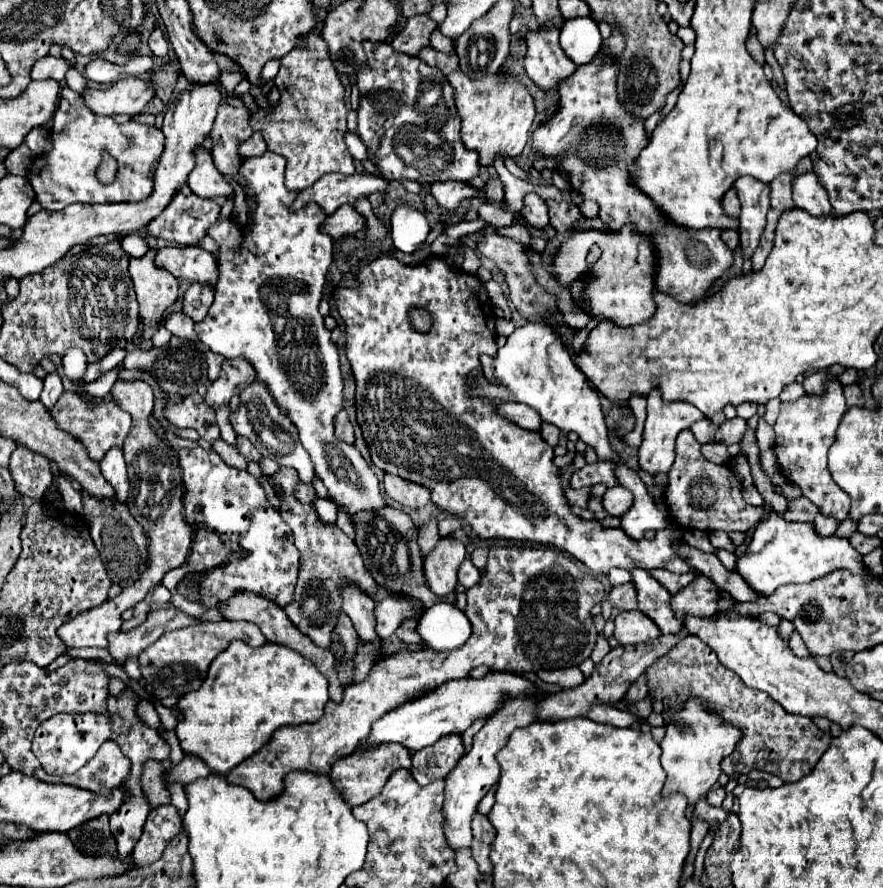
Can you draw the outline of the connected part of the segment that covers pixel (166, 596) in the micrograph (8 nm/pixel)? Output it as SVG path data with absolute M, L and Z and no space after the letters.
M155 586L155 590L151 592L151 604L153 606L157 606L157 608L161 608L161 606L169 606L169 602L171 602L171 592L165 588L165 586Z

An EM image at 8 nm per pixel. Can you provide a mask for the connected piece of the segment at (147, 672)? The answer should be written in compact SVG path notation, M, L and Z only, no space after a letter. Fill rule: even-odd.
M221 620L221 622L201 622L187 628L179 628L173 632L161 634L161 638L143 650L139 654L139 666L145 684L153 686L153 698L181 698L187 692L197 690L209 670L209 664L229 646L231 640L243 640L251 646L261 646L265 640L263 632L251 624L251 622L233 622L233 620Z

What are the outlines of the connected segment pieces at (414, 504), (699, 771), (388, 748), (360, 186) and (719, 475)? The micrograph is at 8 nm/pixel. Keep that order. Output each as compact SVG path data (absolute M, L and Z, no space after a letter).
M385 474L385 492L389 498L393 498L395 502L399 502L401 506L407 506L407 508L423 508L429 504L431 500L431 492L421 486L421 484L415 484L415 482L409 482L409 480L403 480L399 476L393 476L393 474Z
M697 698L689 700L669 722L667 734L661 742L661 766L667 774L667 782L663 786L663 798L669 798L675 792L681 792L691 806L695 806L701 798L707 796L711 786L717 782L721 774L721 760L729 756L739 742L741 732L717 718L715 714L709 714L705 710L705 704Z
M373 744L373 746L357 746L353 754L339 758L331 768L331 778L335 786L345 794L345 800L351 806L359 806L381 792L381 786L389 780L391 772L397 768L411 768L411 752L401 744Z
M355 172L353 176L345 174L325 174L321 176L309 190L303 190L295 204L293 210L299 210L307 202L319 204L327 214L333 214L337 208L343 204L355 204L359 198L371 196L375 192L387 192L389 182L369 174L369 172Z
M687 428L677 436L677 456L669 470L669 486L665 490L665 502L673 520L689 530L701 532L747 532L755 528L763 514L763 506L749 506L741 496L741 482L731 468L713 464L701 456L701 444L695 440L693 432Z

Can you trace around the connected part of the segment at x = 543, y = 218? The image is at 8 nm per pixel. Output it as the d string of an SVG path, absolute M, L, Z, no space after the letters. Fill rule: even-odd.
M527 194L523 200L523 210L521 216L533 226L533 228L543 228L549 224L549 214L547 214L547 204L535 194Z

